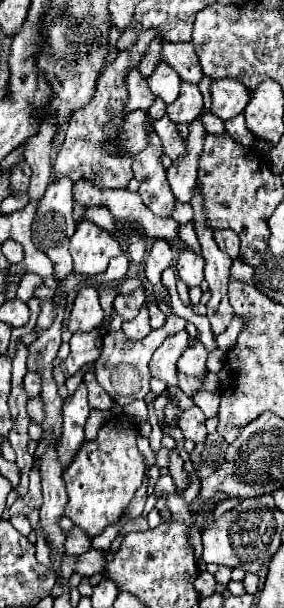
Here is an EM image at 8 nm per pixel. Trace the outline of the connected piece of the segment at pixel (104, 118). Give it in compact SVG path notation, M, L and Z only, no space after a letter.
M143 31L131 49L121 51L117 55L117 59L103 69L103 73L99 75L101 83L97 79L95 97L83 109L75 111L69 119L65 141L61 145L61 151L57 153L55 165L53 165L55 177L69 177L73 181L89 179L99 189L127 189L127 185L133 177L133 171L131 171L133 159L121 157L121 153L107 155L105 149L101 149L101 145L105 145L105 141L113 141L113 137L117 137L117 133L121 131L121 121L127 115L125 113L125 101L127 101L125 77L131 69L135 69L139 65L141 57L145 55L145 49L149 47L149 43L155 37L157 37L155 31Z

